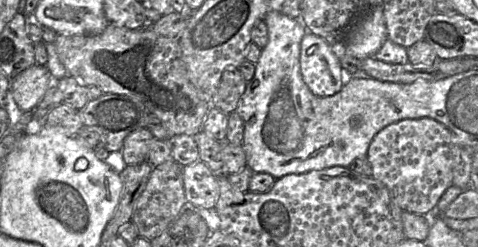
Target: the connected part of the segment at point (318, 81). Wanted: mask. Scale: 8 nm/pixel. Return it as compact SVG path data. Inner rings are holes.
M307 29L300 44L300 71L303 81L316 96L332 96L343 87L339 53Z

